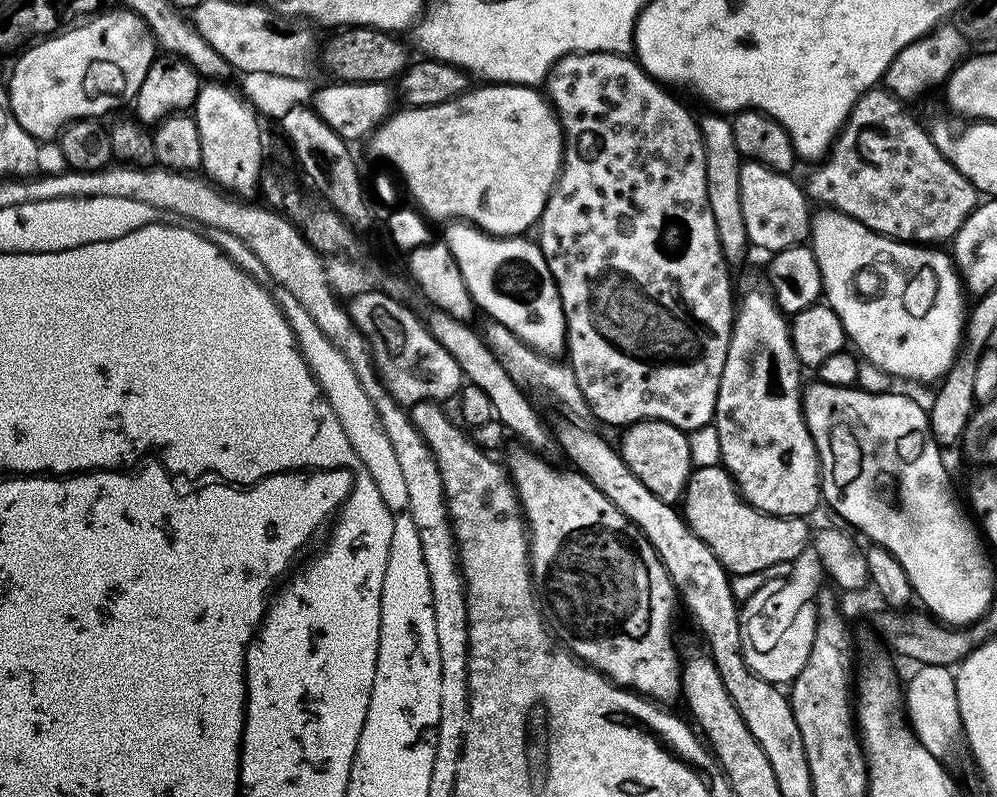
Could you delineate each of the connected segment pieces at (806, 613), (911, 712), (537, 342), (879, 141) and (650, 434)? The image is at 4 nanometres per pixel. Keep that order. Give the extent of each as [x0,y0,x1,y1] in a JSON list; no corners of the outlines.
[[739,550,824,686],[904,664,963,760],[447,222,568,357],[806,86,978,246],[618,420,694,505]]

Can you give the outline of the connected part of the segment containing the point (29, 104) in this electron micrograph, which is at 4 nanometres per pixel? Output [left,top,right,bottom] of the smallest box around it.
[6,10,158,142]

